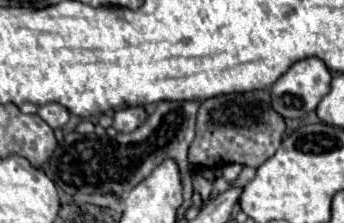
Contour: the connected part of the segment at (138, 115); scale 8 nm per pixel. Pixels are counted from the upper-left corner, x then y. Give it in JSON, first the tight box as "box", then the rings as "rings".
{"box":[112,106,146,132],"rings":[[[134,106],[134,108],[122,108],[122,110],[116,110],[112,114],[112,126],[118,130],[118,132],[132,132],[136,130],[140,124],[144,124],[146,120],[146,110],[142,106]]]}

